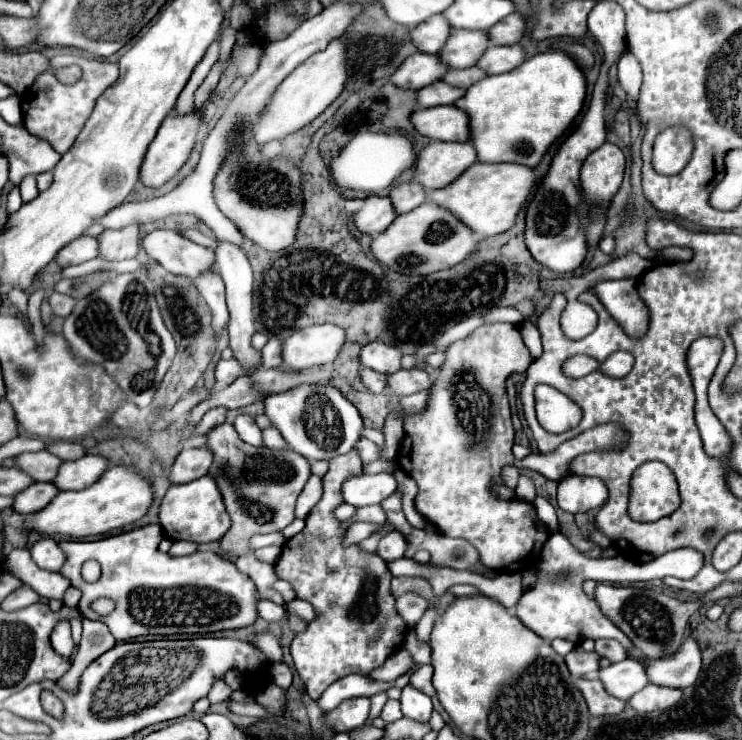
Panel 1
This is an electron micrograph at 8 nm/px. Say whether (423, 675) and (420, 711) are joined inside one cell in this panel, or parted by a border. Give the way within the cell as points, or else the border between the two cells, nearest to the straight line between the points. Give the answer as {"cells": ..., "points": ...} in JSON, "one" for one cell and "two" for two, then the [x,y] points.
{"cells":"two","points":[[409,684],[411,685],[411,687],[414,687],[415,689],[422,691],[425,695],[430,696]]}

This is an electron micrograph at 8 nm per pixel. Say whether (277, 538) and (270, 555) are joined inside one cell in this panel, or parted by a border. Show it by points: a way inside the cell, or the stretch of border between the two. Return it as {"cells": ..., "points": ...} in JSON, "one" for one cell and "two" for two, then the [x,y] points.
{"cells":"two","points":[[254,552],[257,549],[262,549],[263,547],[282,547]]}

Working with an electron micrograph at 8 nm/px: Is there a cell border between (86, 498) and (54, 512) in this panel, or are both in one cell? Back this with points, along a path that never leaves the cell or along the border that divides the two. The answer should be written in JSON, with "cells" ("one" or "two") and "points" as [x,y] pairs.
{"cells":"one","points":[[70,508]]}

